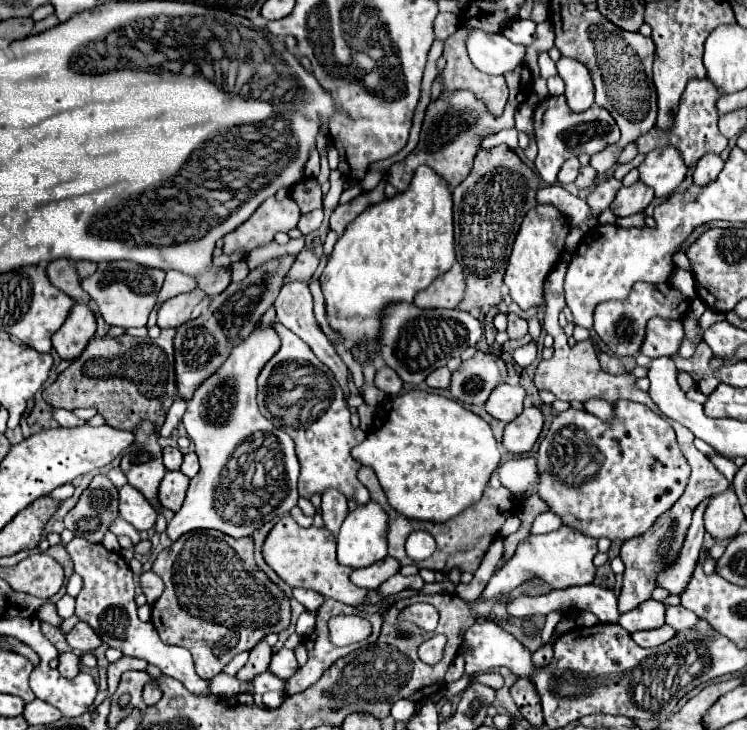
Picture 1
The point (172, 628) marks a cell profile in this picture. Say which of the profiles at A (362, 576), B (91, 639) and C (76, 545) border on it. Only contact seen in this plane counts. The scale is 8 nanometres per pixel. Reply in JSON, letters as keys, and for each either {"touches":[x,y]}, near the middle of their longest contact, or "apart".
{"A":"apart","B":"apart","C":{"touches":[178,646]}}

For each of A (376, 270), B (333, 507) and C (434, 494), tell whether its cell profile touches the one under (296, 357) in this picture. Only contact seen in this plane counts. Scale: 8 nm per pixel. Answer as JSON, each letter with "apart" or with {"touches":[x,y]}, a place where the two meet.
{"A":"apart","B":{"touches":[336,490]},"C":{"touches":[354,447]}}

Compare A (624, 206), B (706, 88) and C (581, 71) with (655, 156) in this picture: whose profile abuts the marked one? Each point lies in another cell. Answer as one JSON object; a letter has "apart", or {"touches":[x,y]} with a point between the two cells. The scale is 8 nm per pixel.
{"A":{"touches":[648,186]},"B":{"touches":[670,145]},"C":"apart"}

